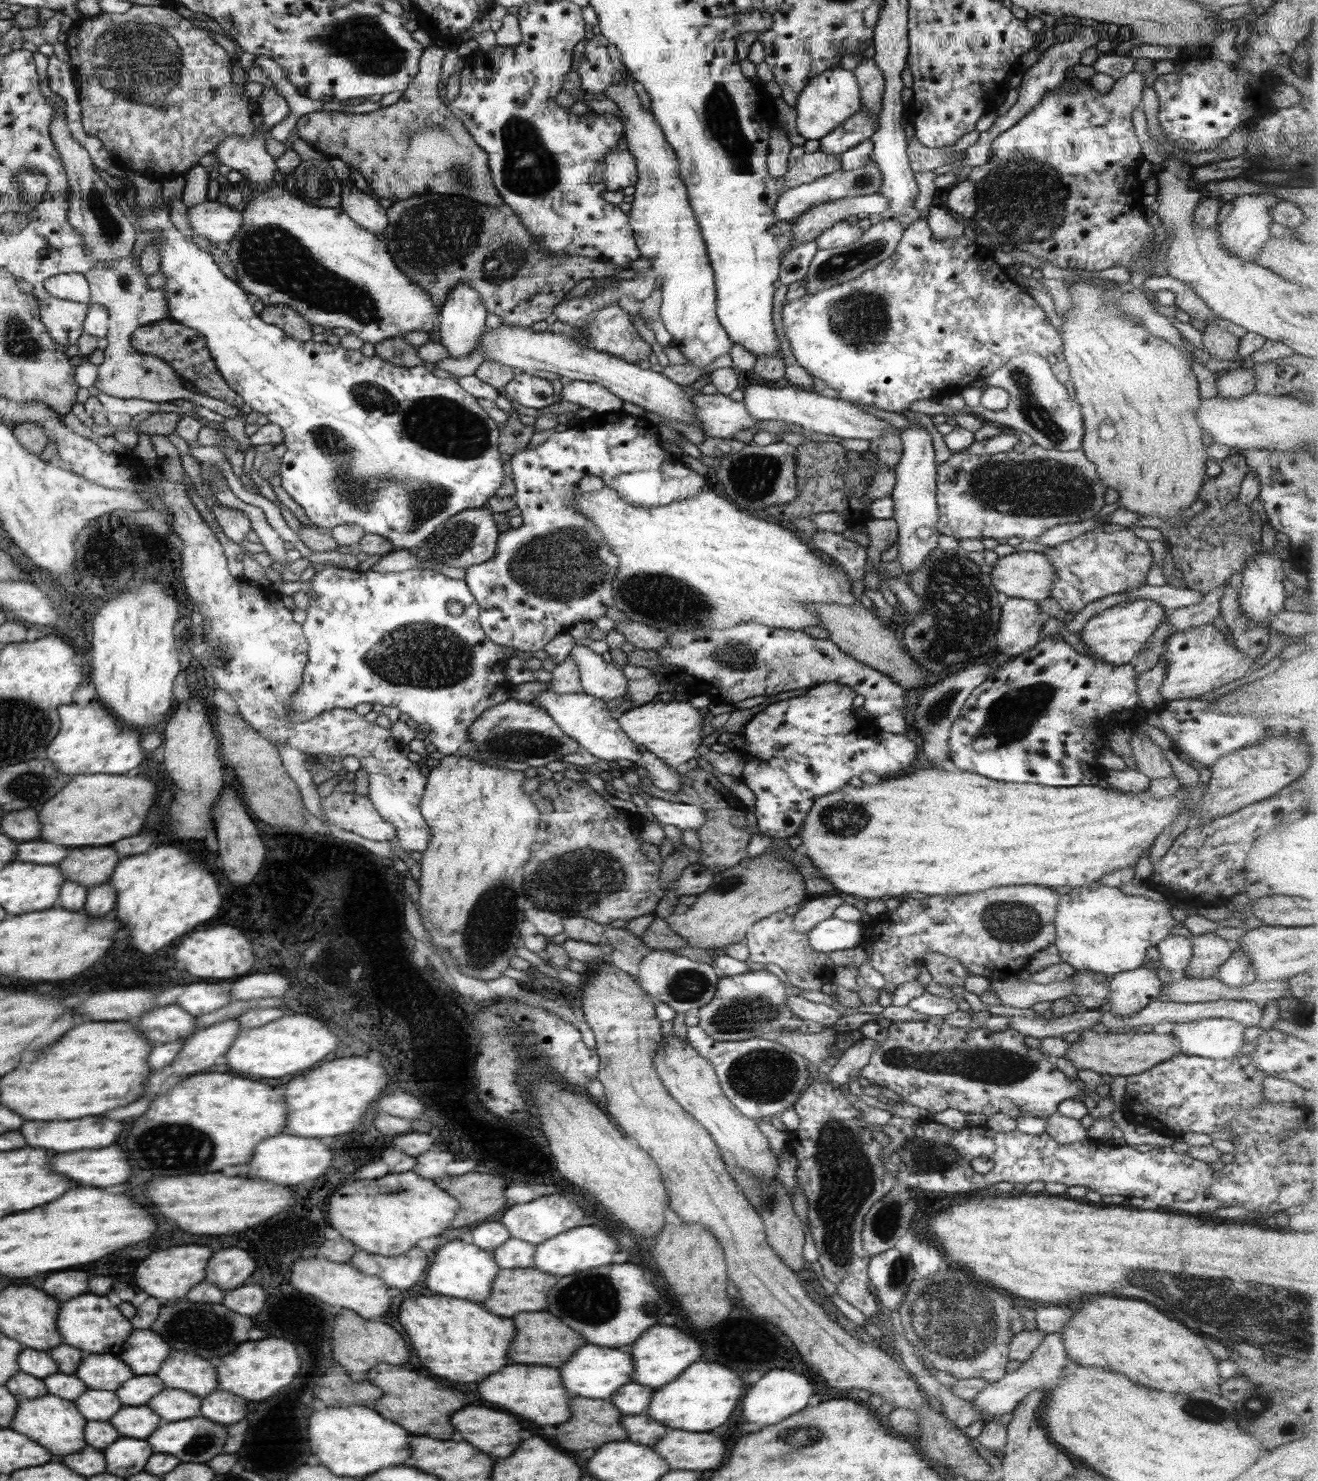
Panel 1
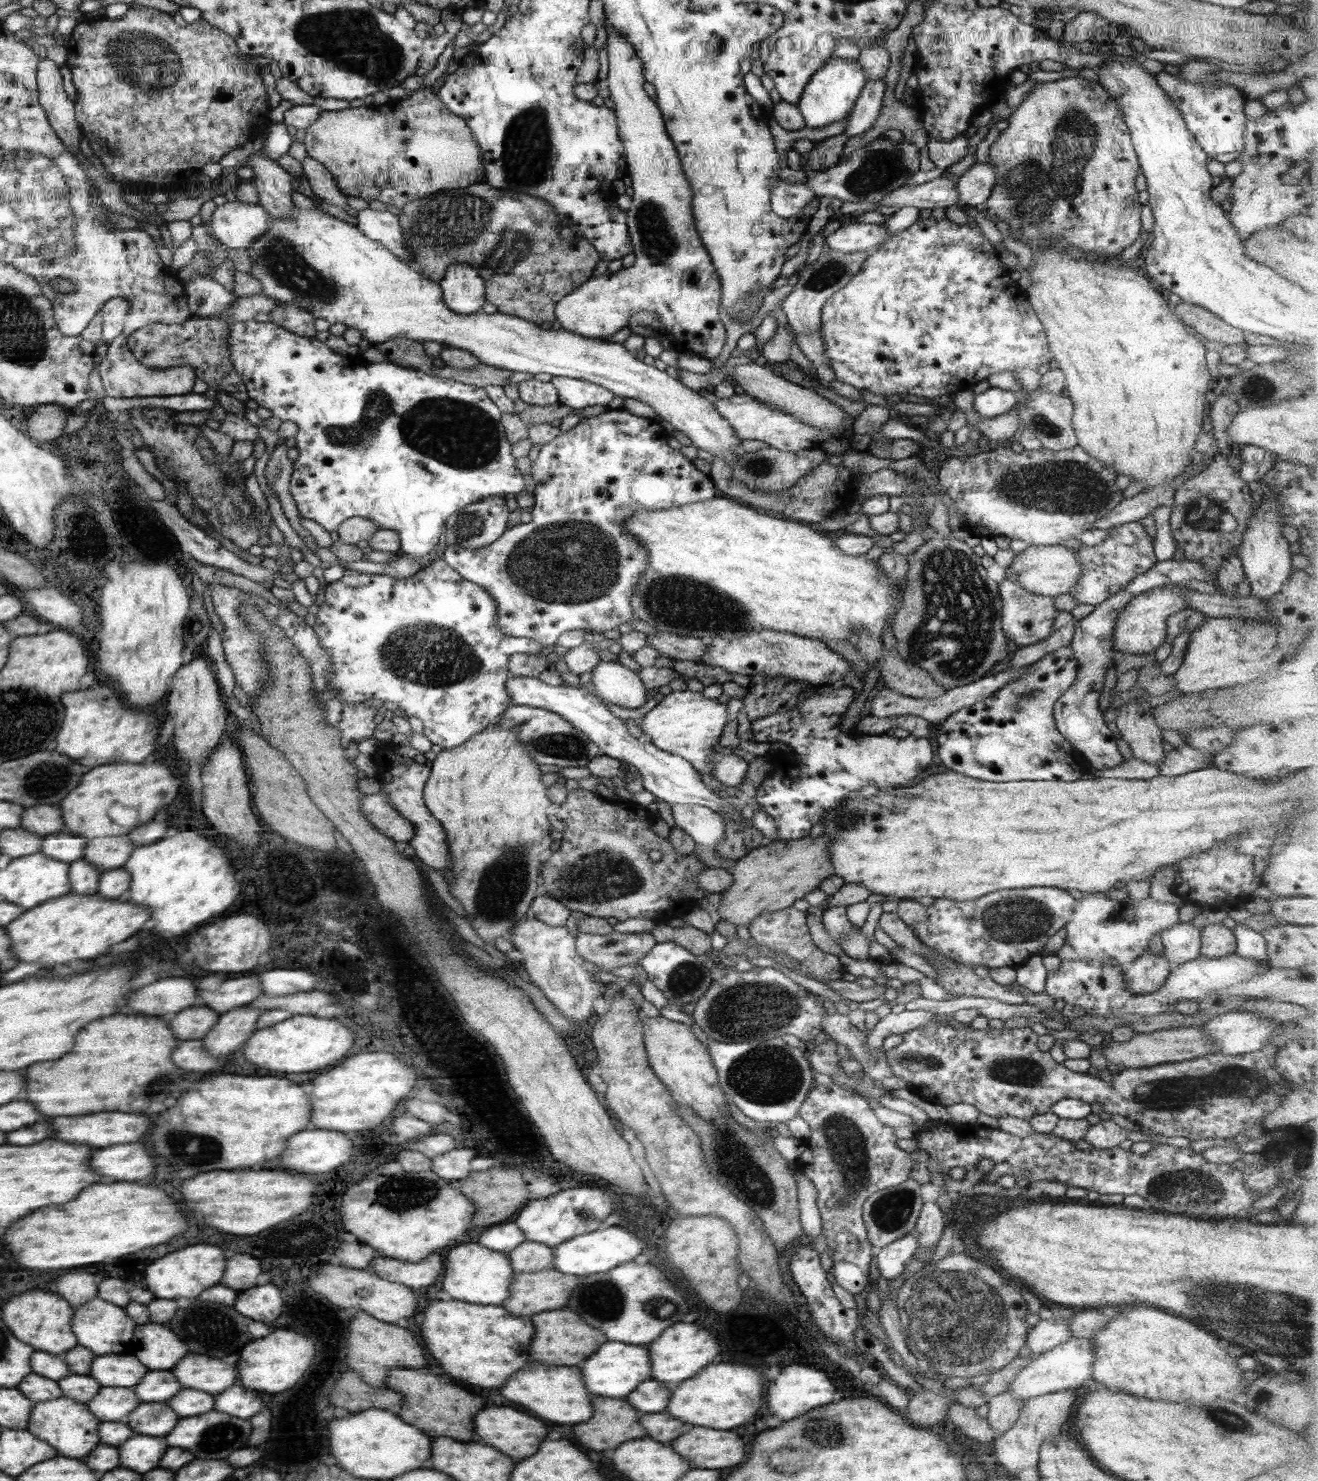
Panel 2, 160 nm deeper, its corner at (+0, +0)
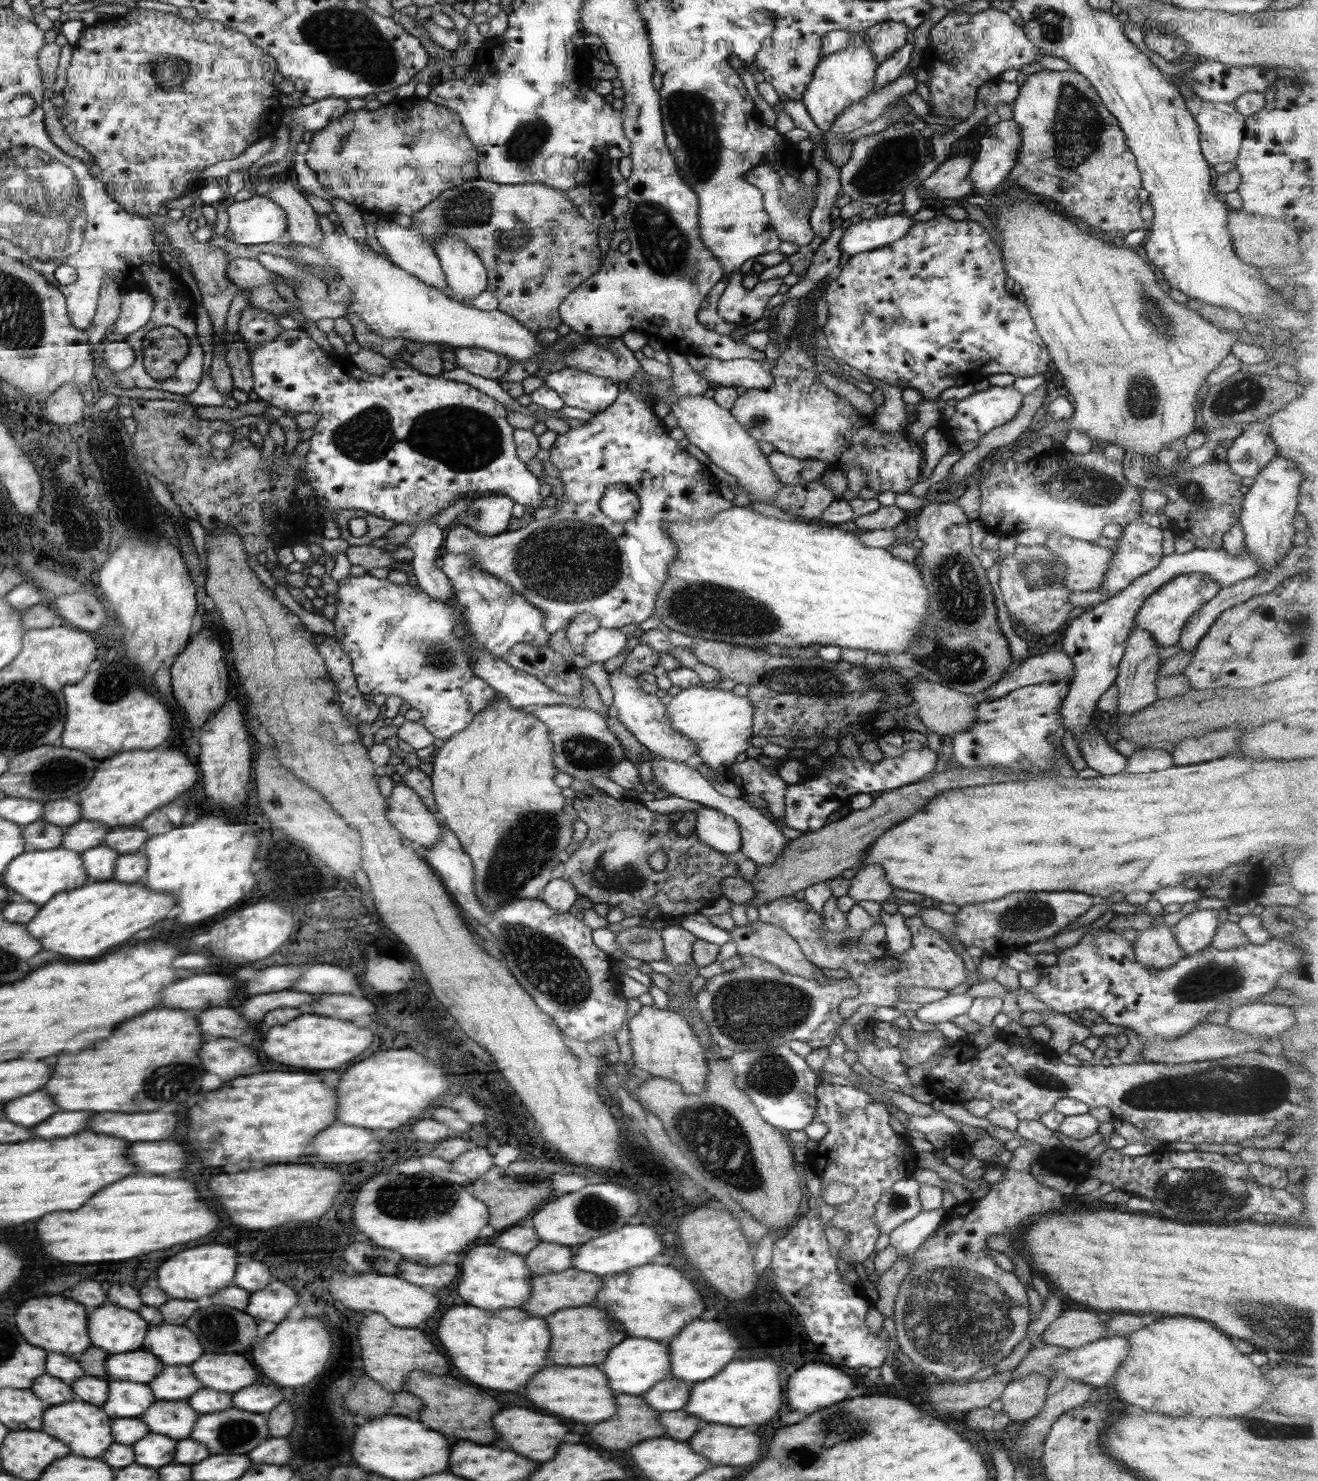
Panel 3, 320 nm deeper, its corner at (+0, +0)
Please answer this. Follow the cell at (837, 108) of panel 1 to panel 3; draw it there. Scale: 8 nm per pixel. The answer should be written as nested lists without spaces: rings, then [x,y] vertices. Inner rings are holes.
[[[867,30],[849,33],[851,43],[846,48],[821,58],[801,100],[806,105],[815,125],[822,131],[831,130],[836,117],[840,116],[851,104],[868,96],[875,85],[875,72],[879,64],[875,54],[867,45]]]

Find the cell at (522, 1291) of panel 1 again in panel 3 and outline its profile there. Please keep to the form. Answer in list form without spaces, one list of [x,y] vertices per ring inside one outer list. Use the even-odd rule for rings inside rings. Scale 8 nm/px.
[[[576,1267],[558,1273],[533,1275],[531,1278],[532,1295],[530,1295],[530,1300],[523,1304],[522,1309],[526,1310],[528,1314],[544,1318],[544,1316],[554,1314],[556,1310],[592,1304],[596,1300],[596,1294],[604,1286],[604,1279],[605,1276],[582,1272],[582,1270],[578,1270]]]

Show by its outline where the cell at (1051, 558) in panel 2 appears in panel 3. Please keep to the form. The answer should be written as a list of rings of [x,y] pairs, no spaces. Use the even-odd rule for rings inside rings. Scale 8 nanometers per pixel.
[[[1068,535],[1051,536],[1044,545],[1047,546],[1047,549],[1051,550],[1051,553],[1058,555],[1059,561],[1062,561],[1063,567],[1065,568],[1065,578],[1059,583],[1064,583],[1072,592],[1098,591],[1104,582],[1105,572],[1109,569],[1110,561],[1115,553],[1108,547],[1102,547],[1083,540],[1072,539]]]

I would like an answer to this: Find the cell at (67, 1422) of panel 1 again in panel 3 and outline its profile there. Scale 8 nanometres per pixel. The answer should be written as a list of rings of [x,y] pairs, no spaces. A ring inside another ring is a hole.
[[[68,1402],[50,1408],[50,1414],[46,1414],[46,1434],[54,1434],[56,1438],[62,1438],[62,1442],[70,1442],[70,1446],[74,1446],[74,1454],[98,1458],[106,1452],[108,1446],[114,1444],[115,1436],[113,1430],[110,1430],[110,1422],[110,1415],[94,1404]]]

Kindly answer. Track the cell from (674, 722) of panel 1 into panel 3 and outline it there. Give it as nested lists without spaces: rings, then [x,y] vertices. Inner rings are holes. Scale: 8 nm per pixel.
[[[716,685],[694,686],[676,694],[666,705],[666,713],[672,728],[686,736],[686,740],[694,742],[698,761],[704,762],[716,774],[727,773],[736,756],[751,747],[754,708],[748,696],[736,696],[734,692],[726,692]]]

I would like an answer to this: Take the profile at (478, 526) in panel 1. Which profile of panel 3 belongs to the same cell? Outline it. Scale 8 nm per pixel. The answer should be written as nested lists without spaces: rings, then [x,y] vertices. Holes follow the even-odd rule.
[[[498,494],[478,497],[456,523],[462,523],[480,534],[496,536],[508,530],[515,502],[509,497]]]

